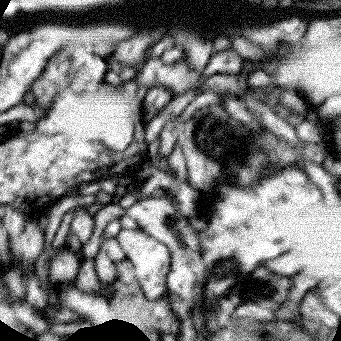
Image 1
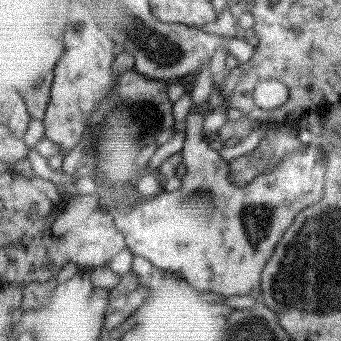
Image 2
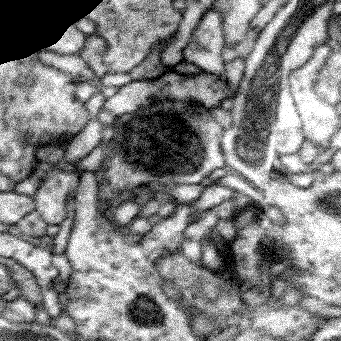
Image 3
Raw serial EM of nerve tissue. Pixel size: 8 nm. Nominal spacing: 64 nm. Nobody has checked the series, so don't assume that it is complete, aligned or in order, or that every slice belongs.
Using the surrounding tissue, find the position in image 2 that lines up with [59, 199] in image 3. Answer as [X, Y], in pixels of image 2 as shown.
[98, 241]

